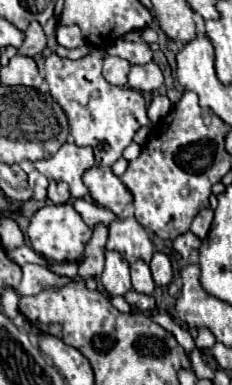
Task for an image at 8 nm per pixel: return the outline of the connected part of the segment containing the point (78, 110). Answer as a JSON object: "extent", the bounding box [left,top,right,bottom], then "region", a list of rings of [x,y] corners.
{"extent":[44,47,148,165],"region":[[[90,47],[90,53],[82,59],[62,59],[52,53],[46,59],[44,79],[50,85],[52,97],[60,101],[64,111],[68,113],[68,121],[72,125],[72,139],[80,147],[92,147],[98,165],[112,165],[122,157],[122,151],[132,143],[134,133],[148,123],[146,117],[146,101],[140,91],[130,87],[110,85],[102,77],[102,59],[106,57],[106,49]]]}

